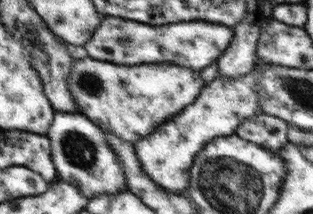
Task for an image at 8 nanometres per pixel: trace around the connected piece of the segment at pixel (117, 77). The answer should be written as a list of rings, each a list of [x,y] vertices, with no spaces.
[[[87,57],[78,60],[74,65],[74,73],[69,82],[82,114],[97,122],[105,131],[111,131],[116,137],[135,144],[138,140],[144,140],[146,136],[152,135],[154,129],[161,127],[165,121],[197,100],[206,85],[200,72],[173,64],[126,67]]]

